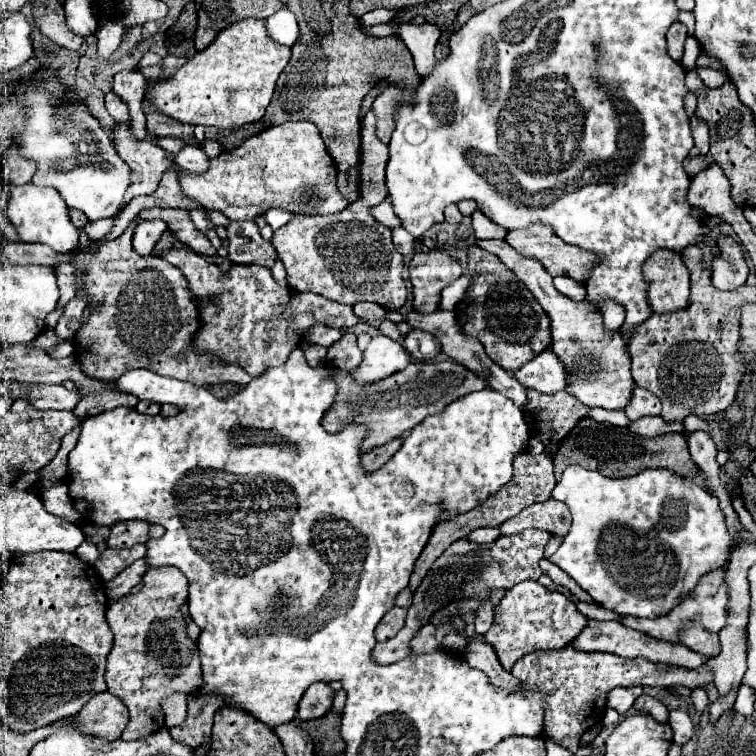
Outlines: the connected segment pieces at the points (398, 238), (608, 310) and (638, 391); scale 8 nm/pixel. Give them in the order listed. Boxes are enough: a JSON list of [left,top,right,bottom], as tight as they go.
[[392,228,416,256],[600,304,624,332],[624,388,660,420]]

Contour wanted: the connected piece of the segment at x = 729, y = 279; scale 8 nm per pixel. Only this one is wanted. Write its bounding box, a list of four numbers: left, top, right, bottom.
[712,236,748,290]

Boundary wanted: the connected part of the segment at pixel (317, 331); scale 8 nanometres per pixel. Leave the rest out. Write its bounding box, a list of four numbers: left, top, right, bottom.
[306,324,340,348]

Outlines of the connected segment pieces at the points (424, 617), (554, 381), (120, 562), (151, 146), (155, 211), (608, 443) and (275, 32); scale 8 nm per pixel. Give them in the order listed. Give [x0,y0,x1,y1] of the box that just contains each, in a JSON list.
[[372,530,550,664],[514,346,568,394],[94,544,146,580],[114,126,176,204],[138,208,216,256],[554,418,700,480],[266,6,298,46]]

